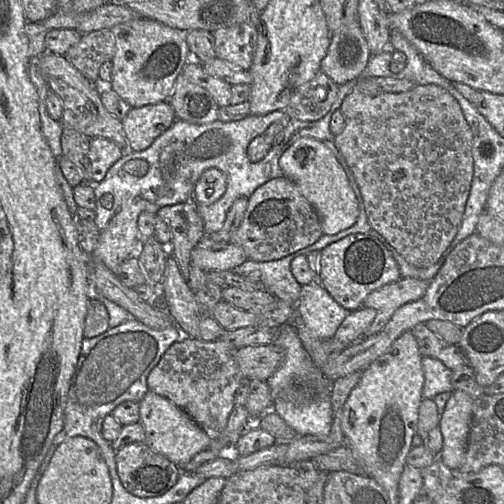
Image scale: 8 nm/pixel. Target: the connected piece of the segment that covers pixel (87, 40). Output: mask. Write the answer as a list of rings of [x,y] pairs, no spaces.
[[[109,29],[93,30],[82,33],[80,40],[72,46],[64,57],[92,83],[99,79],[99,69],[103,63],[110,61],[115,52],[115,38]]]

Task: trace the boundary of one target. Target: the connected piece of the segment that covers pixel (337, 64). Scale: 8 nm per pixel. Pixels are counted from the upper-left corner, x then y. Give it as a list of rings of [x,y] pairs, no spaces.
[[[357,20],[355,26],[344,26],[332,33],[327,54],[320,64],[320,72],[339,86],[356,82],[371,56]]]

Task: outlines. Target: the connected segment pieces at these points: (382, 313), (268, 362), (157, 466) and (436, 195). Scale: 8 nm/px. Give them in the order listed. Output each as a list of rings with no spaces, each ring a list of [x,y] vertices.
[[[401,277],[370,293],[362,306],[373,308],[376,315],[364,335],[371,336],[379,332],[399,307],[422,298],[428,286],[427,280]]]
[[[275,345],[244,346],[237,349],[236,360],[246,379],[266,381],[280,367],[283,353]]]
[[[131,443],[116,451],[123,487],[137,497],[160,496],[170,490],[183,470],[148,444]]]
[[[430,84],[416,85],[406,92],[374,96],[361,89],[353,90],[339,110],[345,127],[333,142],[358,185],[371,228],[410,265],[416,268],[434,265],[459,230],[474,173],[473,135],[459,103],[444,88]]]

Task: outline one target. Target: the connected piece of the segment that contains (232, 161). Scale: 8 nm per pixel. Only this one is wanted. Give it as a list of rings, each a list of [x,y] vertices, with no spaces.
[[[274,111],[261,116],[249,115],[243,120],[231,122],[216,120],[209,124],[192,124],[176,120],[147,149],[124,152],[108,169],[104,179],[93,184],[96,198],[95,224],[99,231],[99,241],[91,259],[102,262],[117,275],[121,263],[132,256],[138,256],[138,249],[143,244],[137,238],[139,214],[143,211],[156,213],[160,207],[190,201],[195,183],[209,168],[222,171],[226,177],[226,190],[213,204],[195,203],[195,207],[203,221],[204,235],[210,236],[219,231],[227,211],[237,198],[248,199],[258,187],[283,176],[279,159],[289,143],[282,147],[281,143],[273,145],[258,162],[249,160],[247,147],[273,123],[285,119],[286,112]]]

